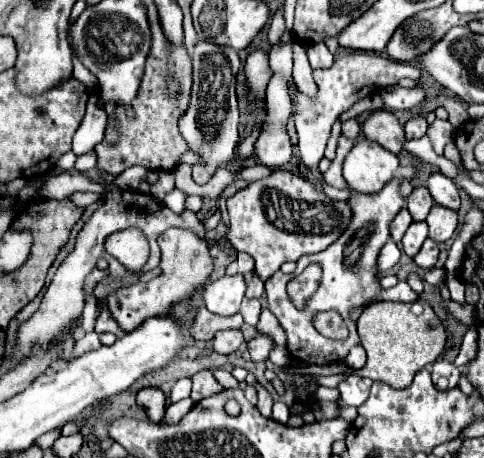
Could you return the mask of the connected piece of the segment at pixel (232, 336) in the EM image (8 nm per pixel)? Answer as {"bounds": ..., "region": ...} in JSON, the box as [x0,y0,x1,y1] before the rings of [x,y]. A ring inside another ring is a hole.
{"bounds":[214,330,244,354],"region":[[[224,330],[214,336],[214,350],[218,354],[230,354],[230,352],[236,352],[242,342],[244,342],[244,336],[240,330]]]}

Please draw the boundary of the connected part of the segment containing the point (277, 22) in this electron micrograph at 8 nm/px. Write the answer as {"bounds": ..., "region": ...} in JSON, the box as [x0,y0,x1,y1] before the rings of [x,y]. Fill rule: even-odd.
{"bounds":[268,6,286,42],"region":[[[280,6],[280,8],[276,10],[276,14],[272,16],[272,20],[270,20],[270,30],[268,30],[268,38],[270,38],[270,42],[280,40],[280,38],[284,36],[284,32],[286,32],[286,22],[284,22],[284,6]]]}

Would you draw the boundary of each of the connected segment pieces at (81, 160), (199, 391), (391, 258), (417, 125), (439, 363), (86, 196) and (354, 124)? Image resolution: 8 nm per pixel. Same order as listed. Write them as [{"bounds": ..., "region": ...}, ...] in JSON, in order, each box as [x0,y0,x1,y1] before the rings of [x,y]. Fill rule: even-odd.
[{"bounds":[74,151,97,172],"region":[[[91,151],[88,154],[78,156],[74,168],[79,172],[88,171],[96,167],[97,155],[95,151]]]},{"bounds":[190,370,222,402],"region":[[[202,370],[202,372],[196,372],[192,376],[192,394],[190,394],[190,398],[194,402],[200,402],[202,398],[208,398],[208,396],[220,392],[220,390],[222,390],[222,386],[214,380],[210,370]]]},{"bounds":[376,240,400,272],"region":[[[388,240],[384,244],[384,248],[380,250],[380,254],[378,254],[376,268],[378,268],[378,272],[384,272],[384,270],[392,268],[394,264],[398,264],[398,260],[400,260],[400,250],[398,250],[398,246],[392,240]]]},{"bounds":[404,116,428,138],"region":[[[414,116],[404,124],[406,138],[422,138],[426,134],[426,128],[428,128],[428,122],[424,116]]]},{"bounds":[432,360,460,390],"region":[[[436,360],[432,364],[432,382],[440,390],[450,390],[456,388],[460,380],[460,370],[448,362],[448,360]]]},{"bounds":[68,192,98,208],"region":[[[74,192],[74,194],[70,194],[68,198],[70,198],[76,206],[86,208],[86,206],[90,206],[90,204],[94,204],[94,202],[98,200],[98,194],[94,194],[94,192]]]},{"bounds":[342,118,360,140],"region":[[[356,118],[346,120],[346,122],[342,124],[342,134],[344,134],[346,138],[350,138],[350,140],[356,140],[358,134],[360,134],[360,124],[358,124],[358,120],[356,120]]]}]

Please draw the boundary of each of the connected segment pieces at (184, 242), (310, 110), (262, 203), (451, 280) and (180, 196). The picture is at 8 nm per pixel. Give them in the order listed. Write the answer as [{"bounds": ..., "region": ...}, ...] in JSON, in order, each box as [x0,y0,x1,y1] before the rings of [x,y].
[{"bounds":[108,228,212,332],"region":[[[168,228],[160,238],[158,246],[162,250],[162,262],[160,262],[160,274],[154,276],[144,284],[144,290],[132,290],[130,288],[120,288],[116,294],[108,296],[110,302],[110,312],[124,328],[130,332],[132,328],[140,326],[146,318],[150,316],[162,316],[168,312],[172,302],[184,300],[184,296],[192,296],[192,290],[200,288],[200,284],[206,284],[208,276],[212,274],[212,258],[208,254],[208,244],[204,238],[194,234],[188,228]]]},{"bounds":[296,52,420,172],"region":[[[340,52],[332,64],[332,68],[328,70],[314,70],[314,80],[318,84],[318,96],[316,100],[308,100],[304,96],[298,98],[298,106],[296,106],[296,130],[298,130],[298,148],[300,148],[300,158],[304,162],[304,166],[310,172],[318,170],[318,164],[324,158],[324,150],[326,150],[326,142],[332,130],[332,124],[336,122],[336,118],[350,110],[354,106],[354,102],[370,96],[372,92],[376,92],[378,88],[386,88],[386,86],[394,86],[398,84],[398,80],[402,78],[420,78],[420,68],[412,66],[408,62],[398,62],[386,56],[378,56],[378,54],[368,54],[368,52]]]},{"bounds":[228,170,350,280],"region":[[[274,170],[272,176],[248,184],[230,198],[228,240],[240,252],[256,260],[256,274],[268,280],[288,260],[328,248],[348,226],[350,208],[346,202],[332,202],[318,186],[288,170]]]},{"bounds":[446,274,464,304],"region":[[[448,274],[448,276],[446,276],[446,284],[448,284],[448,288],[450,288],[452,300],[464,304],[464,282],[462,282],[462,278]]]},{"bounds":[164,188,186,212],"region":[[[177,188],[164,196],[164,204],[166,204],[172,212],[182,212],[182,210],[184,210],[184,200],[186,200],[186,194],[180,192]]]}]

